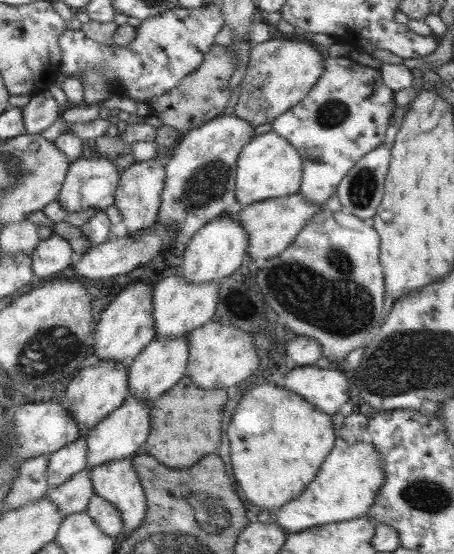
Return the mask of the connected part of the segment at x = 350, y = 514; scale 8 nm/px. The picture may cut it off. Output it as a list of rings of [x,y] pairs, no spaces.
[[[337,435],[331,453],[307,489],[297,499],[272,511],[272,515],[275,523],[293,534],[313,526],[363,518],[370,512],[383,482],[384,459],[371,441],[351,445]]]

